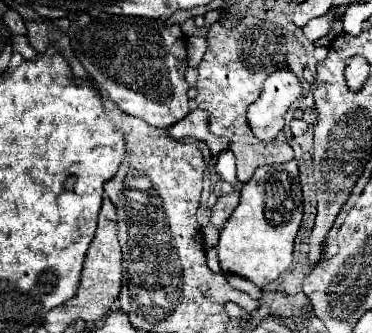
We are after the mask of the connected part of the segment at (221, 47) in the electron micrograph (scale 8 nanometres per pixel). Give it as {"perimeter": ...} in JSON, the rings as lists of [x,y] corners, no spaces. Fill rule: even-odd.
{"perimeter":[[[244,16],[238,26],[224,28],[212,24],[204,34],[208,48],[198,66],[198,108],[208,110],[210,130],[216,136],[230,140],[230,150],[236,156],[236,172],[240,182],[248,182],[254,170],[264,164],[284,164],[294,158],[294,150],[288,142],[260,142],[246,124],[248,106],[262,94],[262,84],[268,74],[276,72],[276,66],[286,58],[286,38],[278,26],[268,26],[266,20]]]}

